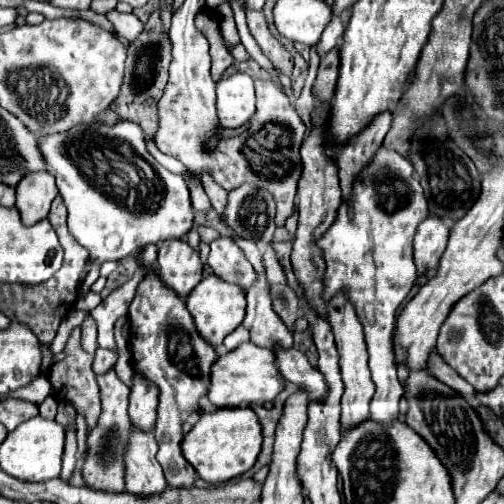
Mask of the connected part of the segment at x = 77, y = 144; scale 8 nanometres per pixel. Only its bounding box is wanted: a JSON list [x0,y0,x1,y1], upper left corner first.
[40,122,194,292]

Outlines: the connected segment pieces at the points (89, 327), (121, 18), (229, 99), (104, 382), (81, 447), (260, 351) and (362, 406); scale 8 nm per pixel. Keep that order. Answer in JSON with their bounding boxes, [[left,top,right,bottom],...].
[[82,318,98,354],[106,10,144,42],[216,72,256,128],[82,368,130,492],[76,414,88,459],[208,342,284,408],[328,296,374,428]]

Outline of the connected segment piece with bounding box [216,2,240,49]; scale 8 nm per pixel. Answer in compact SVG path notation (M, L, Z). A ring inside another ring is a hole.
M228 2L221 4L216 11L220 17L221 33L225 44L228 49L231 49L240 43L233 11Z

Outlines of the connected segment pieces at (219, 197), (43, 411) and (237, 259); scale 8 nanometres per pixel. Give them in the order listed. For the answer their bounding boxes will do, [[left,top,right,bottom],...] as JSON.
[[196,174,228,216],[40,396,58,420],[208,238,258,290]]

